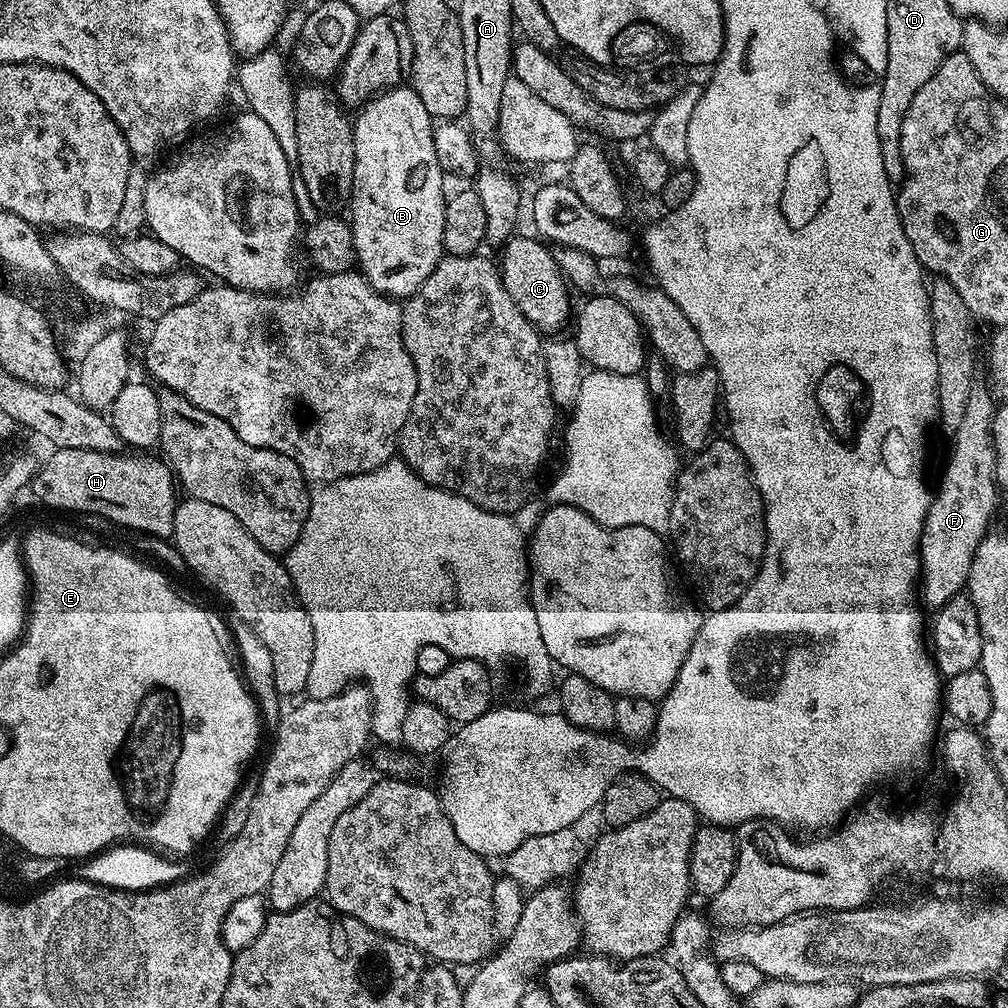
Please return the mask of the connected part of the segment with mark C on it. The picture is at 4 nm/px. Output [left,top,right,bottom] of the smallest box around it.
[498,234,574,334]

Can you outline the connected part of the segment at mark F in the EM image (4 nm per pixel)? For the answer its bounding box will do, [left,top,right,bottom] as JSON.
[920,383,996,610]

